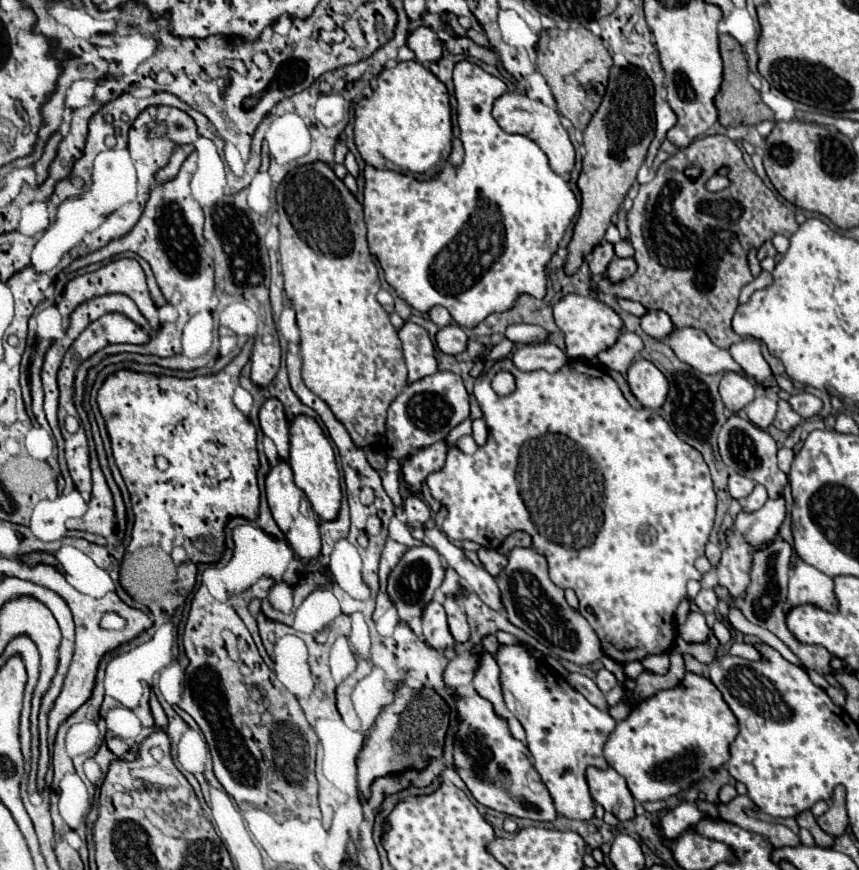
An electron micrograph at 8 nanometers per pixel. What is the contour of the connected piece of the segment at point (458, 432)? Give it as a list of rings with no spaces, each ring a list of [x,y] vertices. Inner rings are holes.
[[[468,418],[468,420],[464,420],[464,422],[460,422],[446,438],[444,438],[444,442],[446,444],[452,444],[452,442],[456,442],[460,436],[464,436],[464,434],[470,434],[472,432],[472,420]]]

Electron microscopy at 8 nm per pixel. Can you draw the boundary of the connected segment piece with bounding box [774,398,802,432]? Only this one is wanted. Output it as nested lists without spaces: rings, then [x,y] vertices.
[[[778,398],[778,414],[774,418],[774,426],[780,428],[780,430],[792,430],[796,424],[800,424],[800,416],[792,410],[792,406],[784,400],[784,398]]]

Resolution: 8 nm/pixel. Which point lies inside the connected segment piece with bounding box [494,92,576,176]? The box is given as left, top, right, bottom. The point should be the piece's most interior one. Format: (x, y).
(517, 114)

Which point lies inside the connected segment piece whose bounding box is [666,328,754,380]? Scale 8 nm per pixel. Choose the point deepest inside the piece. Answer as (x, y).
(692, 346)

